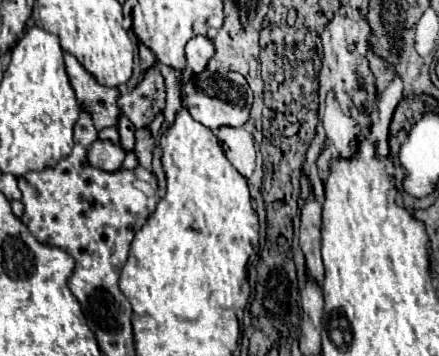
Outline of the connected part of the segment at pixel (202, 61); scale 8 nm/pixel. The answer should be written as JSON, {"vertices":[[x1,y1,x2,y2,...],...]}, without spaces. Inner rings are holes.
{"vertices":[[194,36,186,44,186,74,200,74,208,60,214,56,214,44,212,40,206,40,206,36]]}

